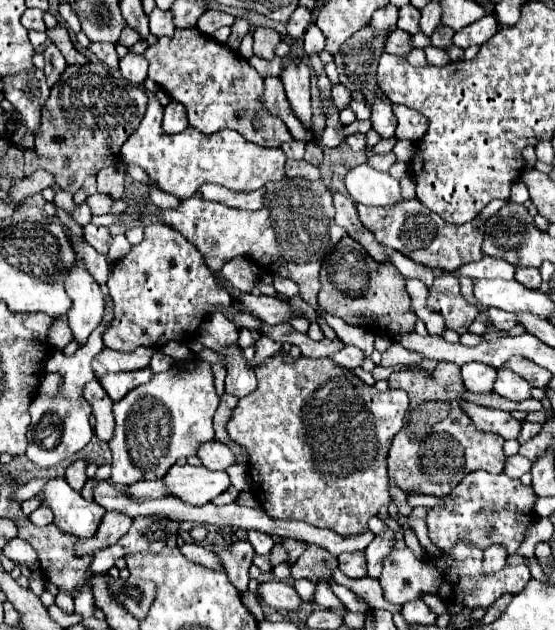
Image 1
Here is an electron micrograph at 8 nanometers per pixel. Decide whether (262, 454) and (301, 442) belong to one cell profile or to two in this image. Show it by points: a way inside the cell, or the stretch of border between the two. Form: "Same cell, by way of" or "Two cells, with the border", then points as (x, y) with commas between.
Same cell, by way of (266, 437)

